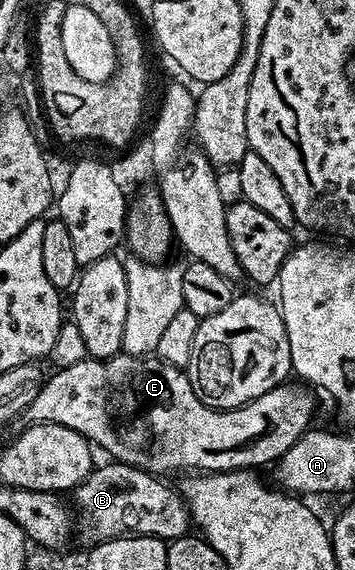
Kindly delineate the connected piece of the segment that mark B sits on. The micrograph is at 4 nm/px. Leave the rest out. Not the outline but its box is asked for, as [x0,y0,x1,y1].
[71,461,190,549]

